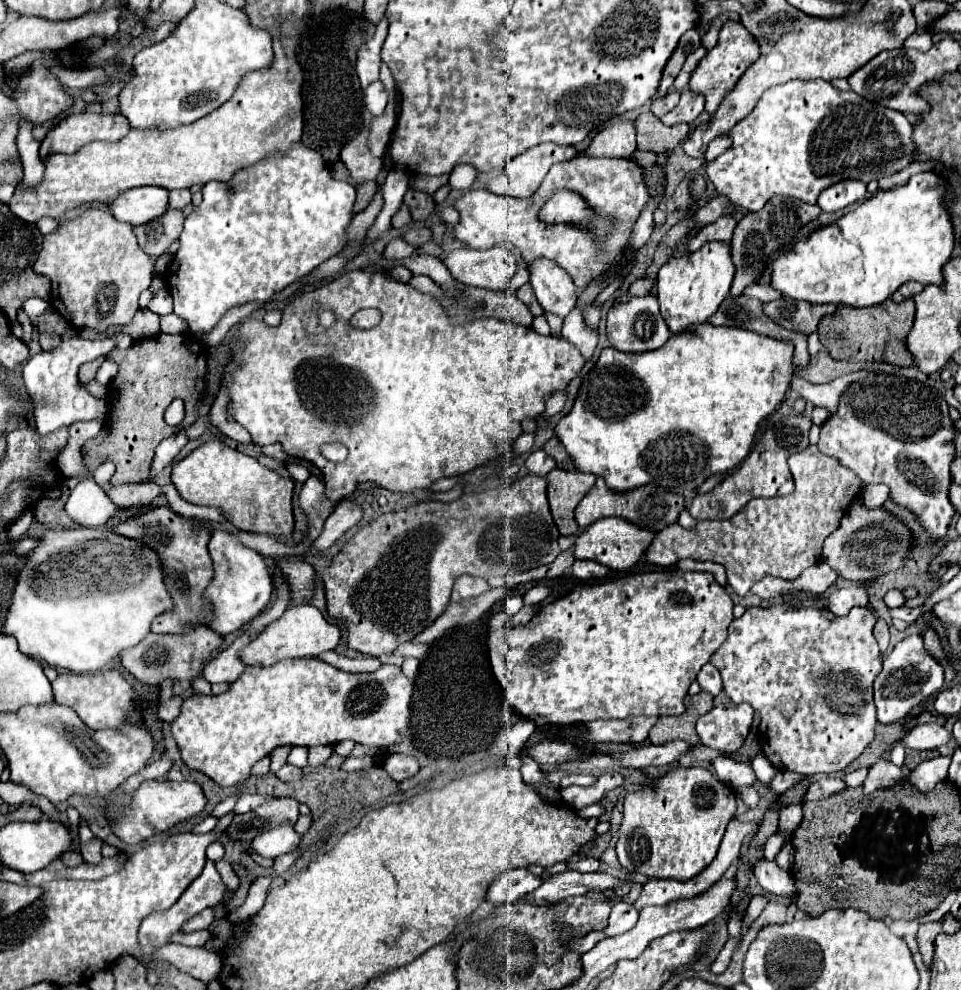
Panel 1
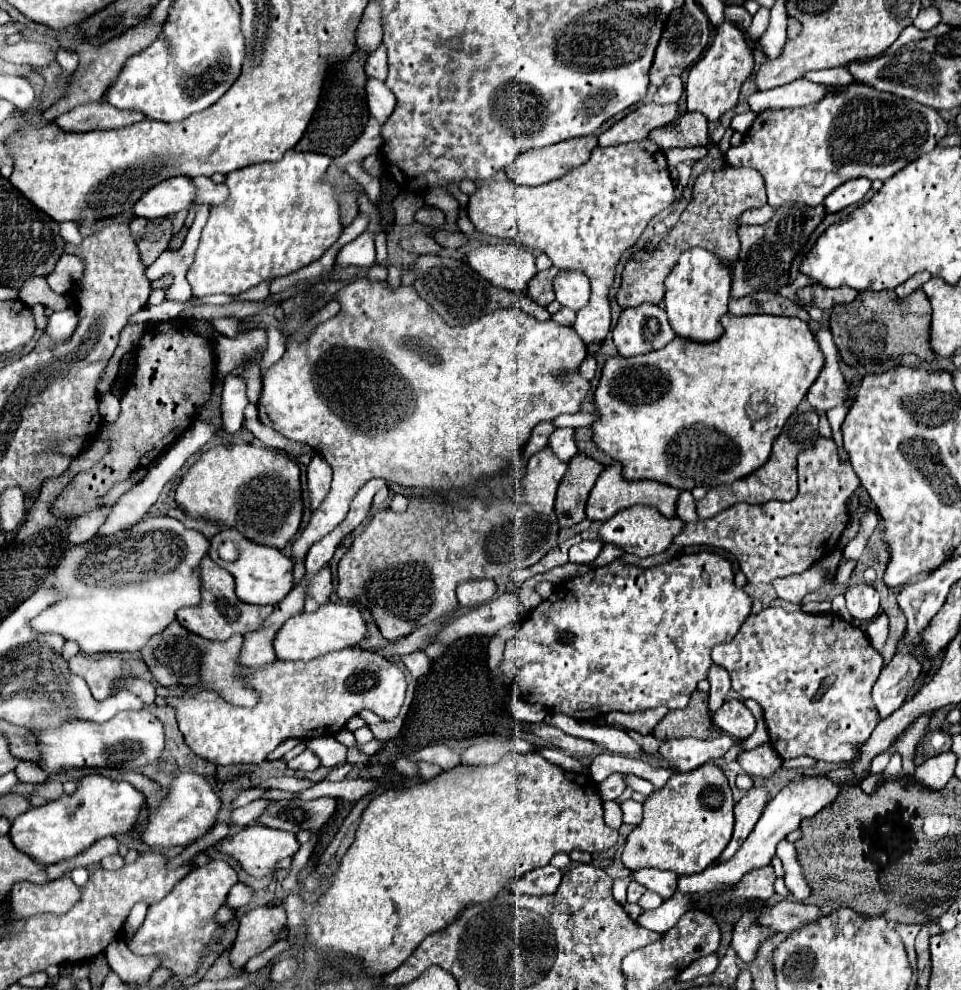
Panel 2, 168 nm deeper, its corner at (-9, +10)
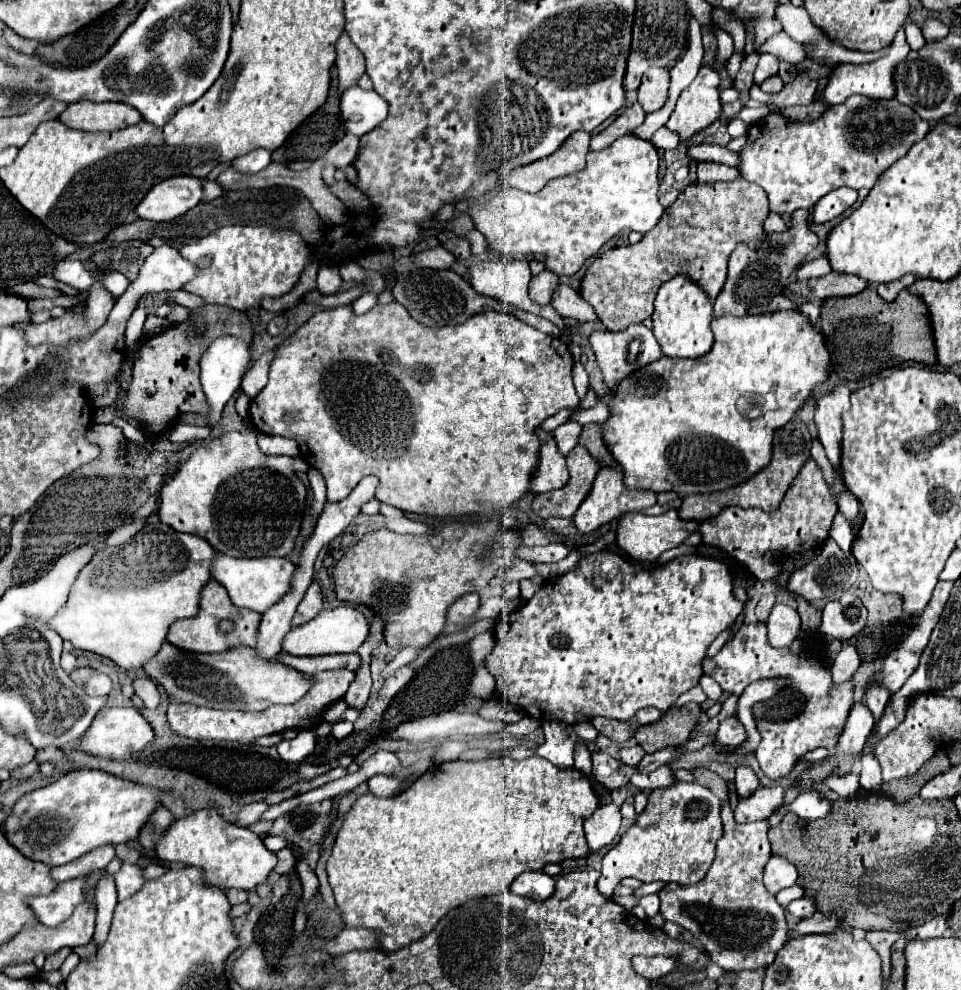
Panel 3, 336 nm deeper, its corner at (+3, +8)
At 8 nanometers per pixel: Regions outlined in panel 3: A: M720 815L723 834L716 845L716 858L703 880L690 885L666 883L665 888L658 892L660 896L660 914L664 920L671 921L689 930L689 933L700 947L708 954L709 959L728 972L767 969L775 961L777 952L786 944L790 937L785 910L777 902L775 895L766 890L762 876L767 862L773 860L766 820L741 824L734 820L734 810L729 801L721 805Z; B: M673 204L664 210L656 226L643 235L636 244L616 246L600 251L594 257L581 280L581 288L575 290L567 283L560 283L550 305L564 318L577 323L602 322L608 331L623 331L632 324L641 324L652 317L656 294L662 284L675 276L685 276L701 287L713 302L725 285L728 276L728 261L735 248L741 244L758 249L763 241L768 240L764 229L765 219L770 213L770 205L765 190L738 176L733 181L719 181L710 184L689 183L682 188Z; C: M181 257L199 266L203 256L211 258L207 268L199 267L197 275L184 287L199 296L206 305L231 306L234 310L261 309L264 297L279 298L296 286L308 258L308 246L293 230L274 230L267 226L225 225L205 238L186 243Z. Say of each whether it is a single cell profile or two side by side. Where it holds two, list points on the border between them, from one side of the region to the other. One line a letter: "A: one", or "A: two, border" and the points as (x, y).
A: one
B: two, border (578, 290), (577, 292), (592, 307), (600, 320)
C: one

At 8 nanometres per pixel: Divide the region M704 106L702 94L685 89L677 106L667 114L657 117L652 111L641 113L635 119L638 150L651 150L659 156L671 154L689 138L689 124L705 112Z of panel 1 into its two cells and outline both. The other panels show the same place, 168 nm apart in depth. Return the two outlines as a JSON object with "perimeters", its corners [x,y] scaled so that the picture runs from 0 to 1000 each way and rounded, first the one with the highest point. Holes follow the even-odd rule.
{"perimeters":[[[[717,90],[709,93],[706,105],[700,111],[686,118],[692,127],[708,126],[709,124],[720,125],[729,117],[734,107],[734,100],[730,95],[725,95]]],[[[678,112],[663,117],[661,127],[664,152],[677,152],[686,158],[698,156],[719,136],[716,124],[692,127]]]]}

